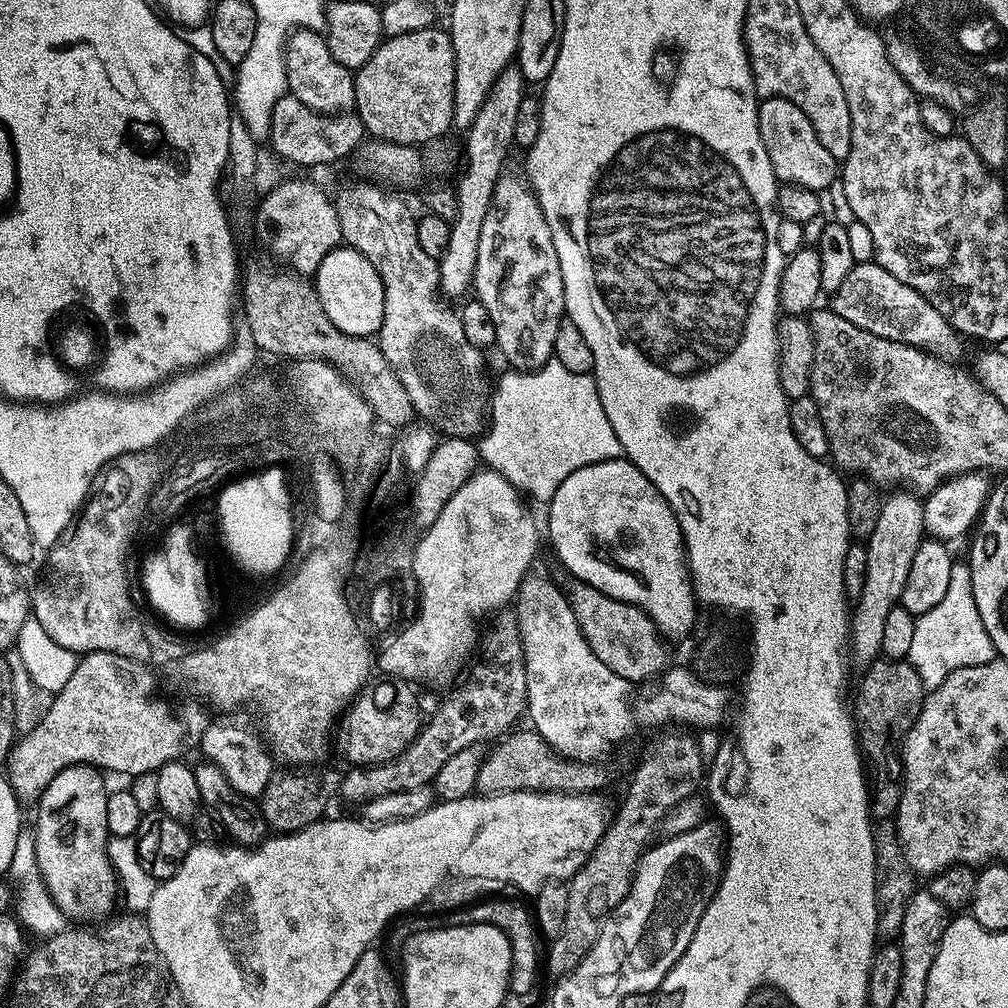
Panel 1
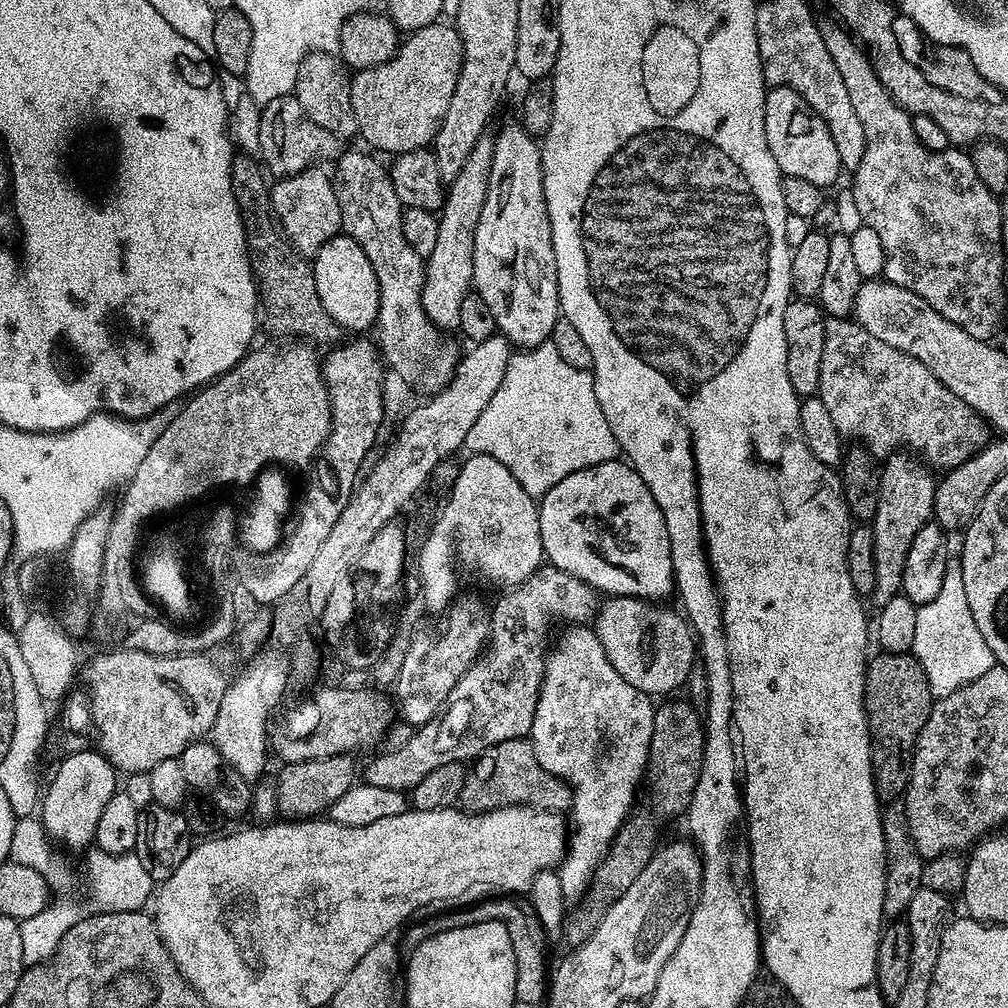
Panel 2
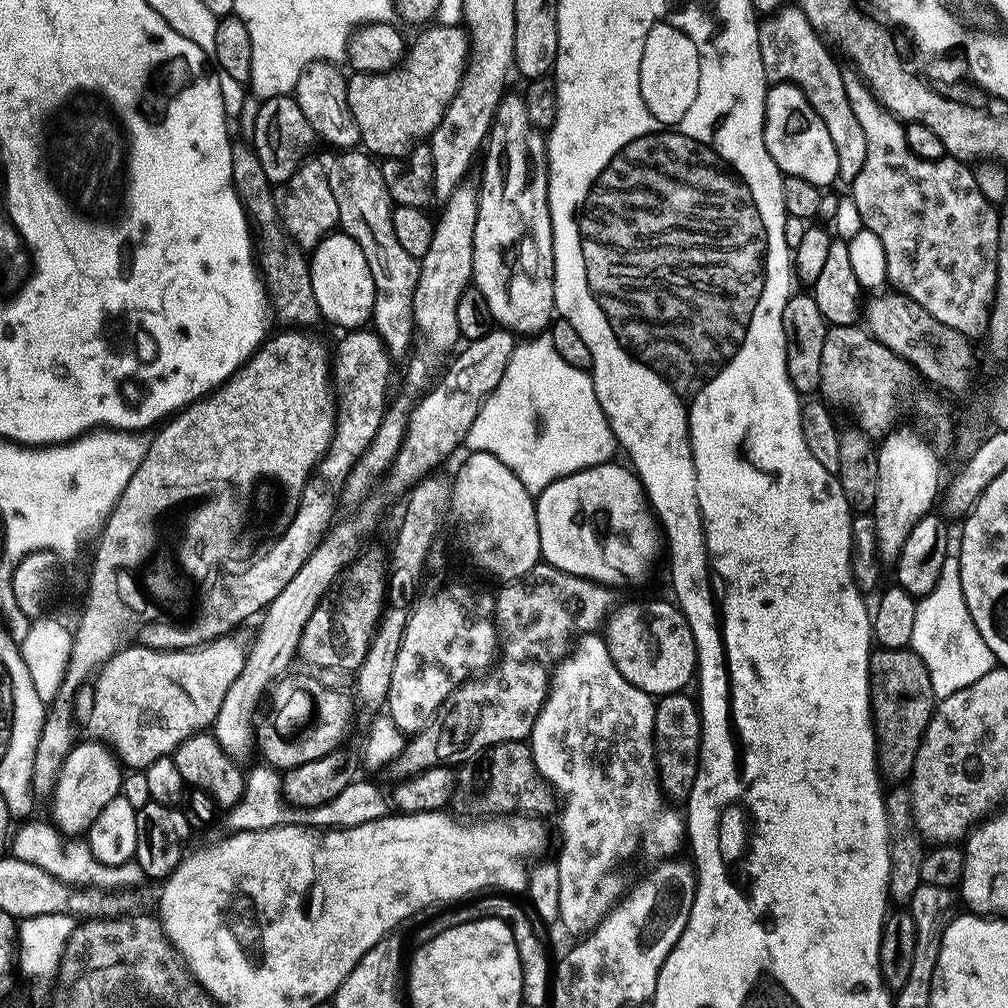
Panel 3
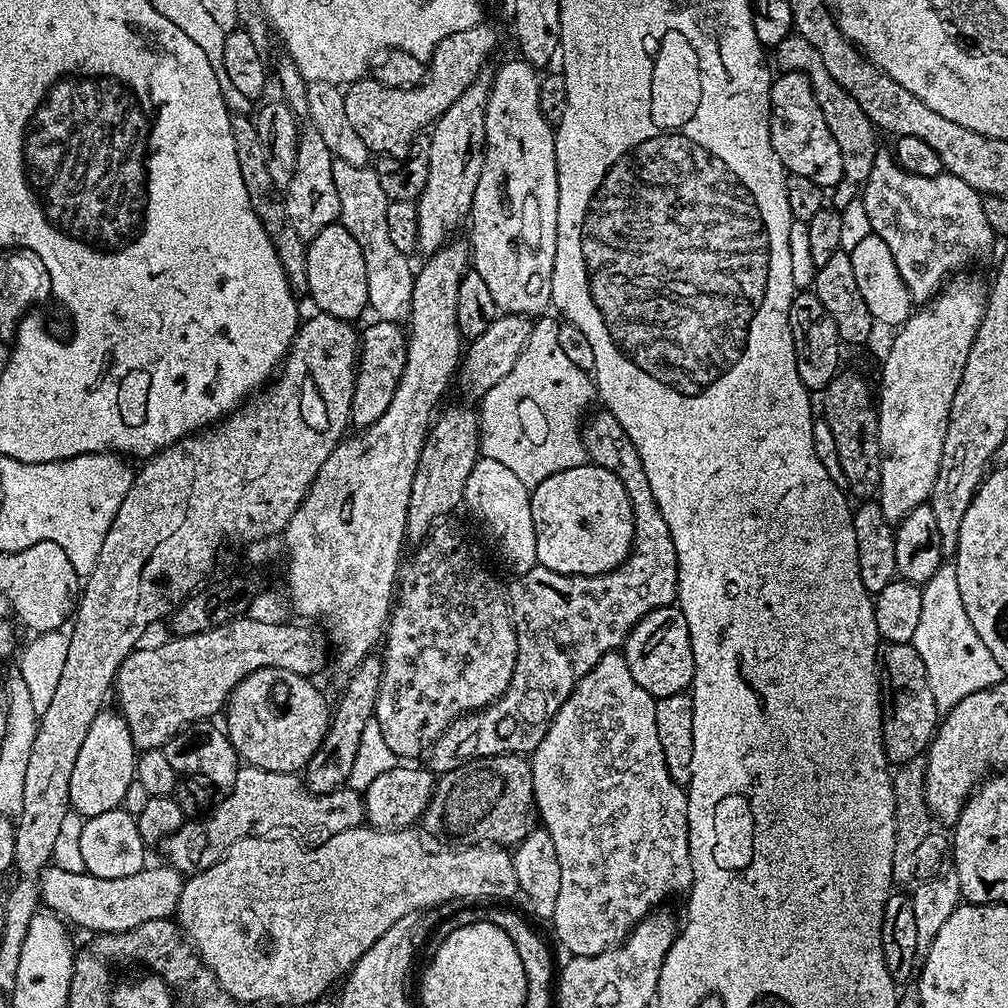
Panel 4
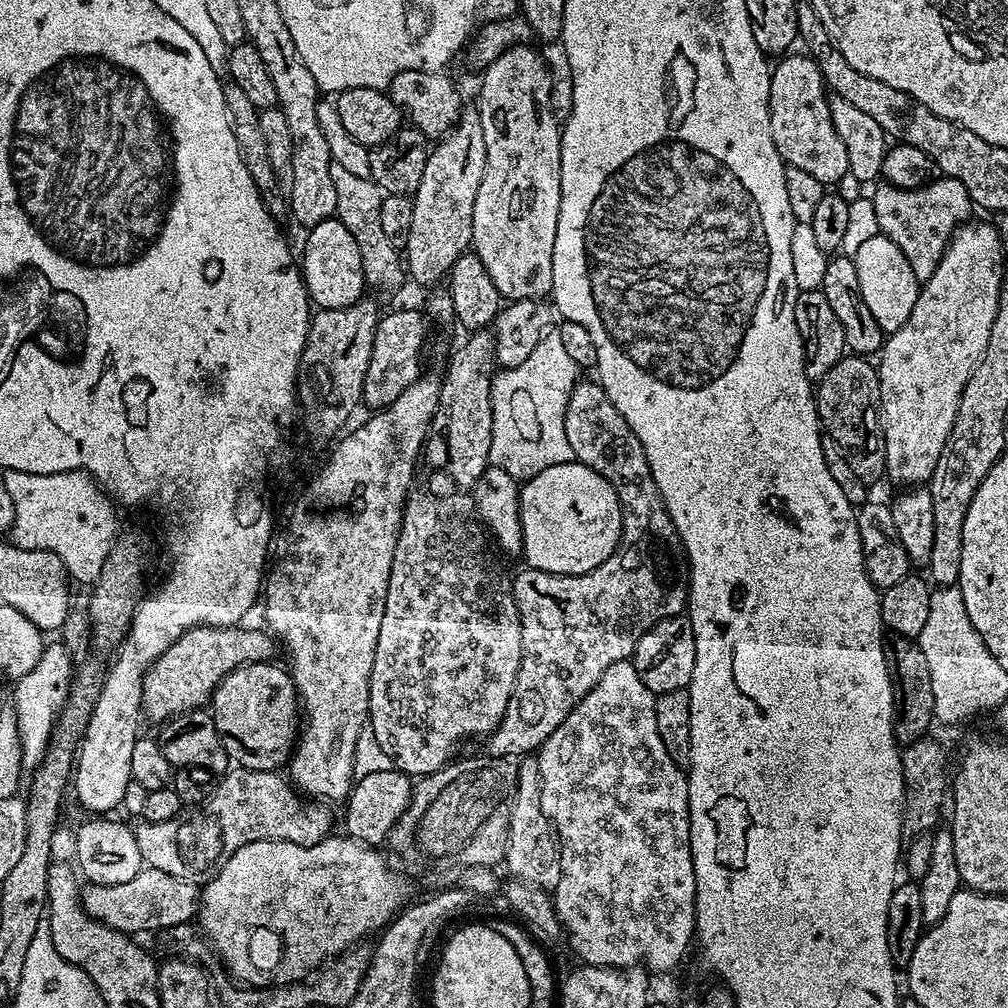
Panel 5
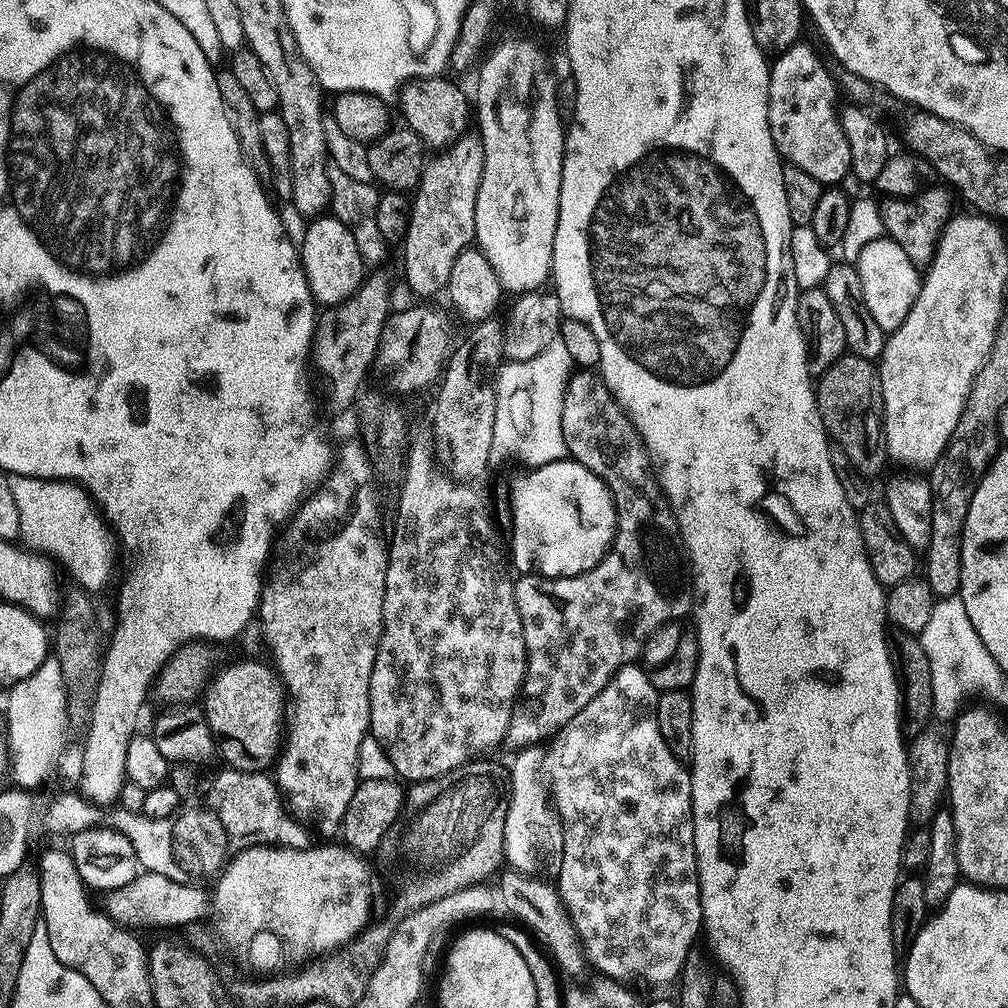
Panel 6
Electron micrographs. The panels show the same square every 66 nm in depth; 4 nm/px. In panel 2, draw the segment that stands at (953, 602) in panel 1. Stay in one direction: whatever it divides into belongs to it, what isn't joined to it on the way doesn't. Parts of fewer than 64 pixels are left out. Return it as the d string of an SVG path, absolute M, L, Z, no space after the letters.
M949 555L946 562L946 578L942 578L942 590L938 590L930 602L919 605L918 623L914 629L914 646L911 655L919 660L930 682L933 697L954 694L962 686L982 678L986 670L997 667L996 655L986 646L974 614L970 614L970 602L966 602L966 582L962 582L962 562L959 555Z

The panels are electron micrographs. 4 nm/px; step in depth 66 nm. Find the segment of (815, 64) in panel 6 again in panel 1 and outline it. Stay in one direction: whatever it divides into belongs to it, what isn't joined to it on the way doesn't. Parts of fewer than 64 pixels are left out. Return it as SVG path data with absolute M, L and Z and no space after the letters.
M777 96L769 100L761 99L758 110L758 130L762 134L762 146L766 146L766 154L770 154L770 166L774 170L777 181L806 186L819 193L831 189L838 176L838 161L830 154L830 150L826 150L826 146L822 146L810 118L806 118L806 114L802 114L802 110L794 106L794 102Z

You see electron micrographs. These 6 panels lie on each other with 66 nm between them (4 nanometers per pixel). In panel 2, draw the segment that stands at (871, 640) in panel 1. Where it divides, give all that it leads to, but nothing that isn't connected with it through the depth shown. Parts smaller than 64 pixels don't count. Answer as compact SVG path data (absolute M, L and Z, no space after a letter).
M893 454L883 461L880 472L880 501L876 517L870 521L874 538L874 600L877 605L885 604L891 596L901 591L902 570L906 554L910 554L910 542L914 542L914 534L918 534L918 530L922 530L922 526L929 523L932 499L936 496L937 481L934 476L932 480L933 473L923 463L915 464L911 455L900 455L904 454Z

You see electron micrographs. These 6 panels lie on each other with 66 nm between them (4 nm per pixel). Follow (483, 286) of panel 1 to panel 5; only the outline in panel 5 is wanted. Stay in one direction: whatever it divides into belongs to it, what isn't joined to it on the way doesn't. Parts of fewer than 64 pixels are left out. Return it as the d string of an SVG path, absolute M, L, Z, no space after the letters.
M517 46L506 50L489 66L483 69L484 81L480 84L480 101L478 107L482 118L482 138L486 138L486 170L482 174L482 186L478 186L478 198L474 198L474 226L472 227L472 248L476 257L486 266L486 274L490 274L494 286L498 286L501 297L505 301L534 300L544 298L552 291L552 247L558 230L558 214L560 213L560 134L561 121L554 118L550 110L550 90L553 73L548 73L544 60L532 46Z

